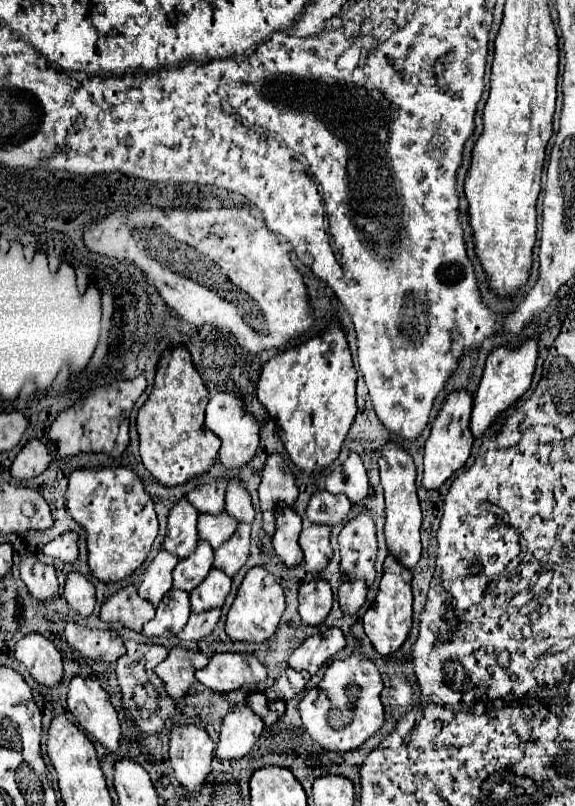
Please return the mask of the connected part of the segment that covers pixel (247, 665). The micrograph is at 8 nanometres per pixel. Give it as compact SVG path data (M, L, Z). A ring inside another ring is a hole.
M219 652L213 654L209 664L195 672L195 678L217 692L231 692L243 684L259 684L267 678L265 666L253 654Z

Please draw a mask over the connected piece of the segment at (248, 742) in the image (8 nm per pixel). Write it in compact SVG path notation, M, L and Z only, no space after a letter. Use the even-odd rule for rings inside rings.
M247 704L233 706L221 724L217 756L221 760L239 760L247 756L261 730L263 720L259 720L259 716Z

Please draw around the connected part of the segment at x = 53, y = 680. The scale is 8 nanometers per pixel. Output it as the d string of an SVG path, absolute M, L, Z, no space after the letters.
M31 632L15 644L17 660L29 668L33 678L45 686L57 686L63 678L63 662L59 650L45 636Z

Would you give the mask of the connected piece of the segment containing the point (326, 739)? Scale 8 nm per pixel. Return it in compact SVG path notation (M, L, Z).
M351 654L333 660L325 670L323 680L305 692L297 708L305 730L319 746L335 752L349 752L359 748L383 726L381 690L383 680L375 662L365 654Z

